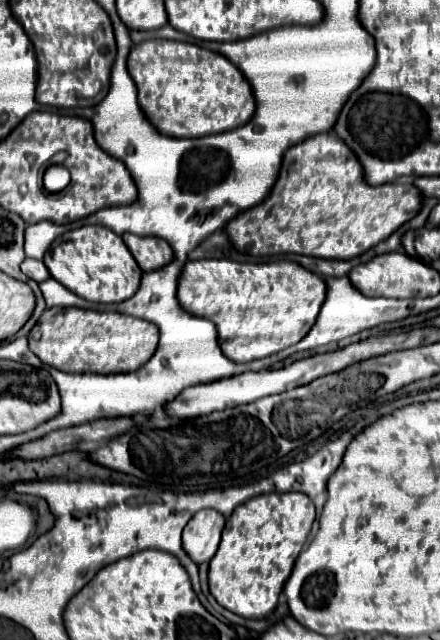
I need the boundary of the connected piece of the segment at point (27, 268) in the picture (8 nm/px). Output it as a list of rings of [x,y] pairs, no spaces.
[[[25,260],[23,264],[21,264],[21,270],[25,272],[25,276],[27,278],[31,278],[31,280],[35,280],[35,282],[43,282],[43,280],[47,280],[51,274],[49,274],[49,270],[45,268],[45,264],[41,262],[41,260]]]

